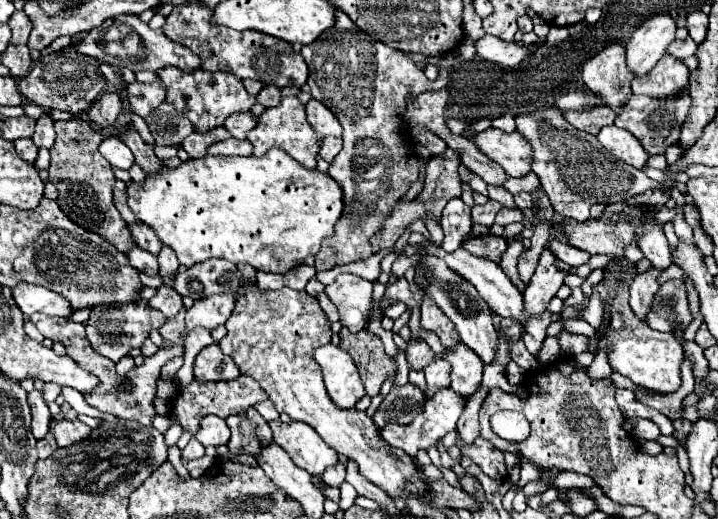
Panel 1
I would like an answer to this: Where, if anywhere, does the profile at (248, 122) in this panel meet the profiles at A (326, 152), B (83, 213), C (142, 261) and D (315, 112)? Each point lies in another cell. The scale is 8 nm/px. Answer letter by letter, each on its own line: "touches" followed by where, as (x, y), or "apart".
A: apart
B: apart
C: apart
D: apart

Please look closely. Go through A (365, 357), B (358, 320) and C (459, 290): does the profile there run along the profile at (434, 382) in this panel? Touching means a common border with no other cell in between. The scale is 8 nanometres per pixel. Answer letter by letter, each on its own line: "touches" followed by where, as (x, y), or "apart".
A: apart
B: apart
C: apart

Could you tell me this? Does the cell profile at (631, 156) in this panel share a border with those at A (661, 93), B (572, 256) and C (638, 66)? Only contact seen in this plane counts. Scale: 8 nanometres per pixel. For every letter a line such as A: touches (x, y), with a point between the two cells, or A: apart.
A: apart
B: apart
C: apart

